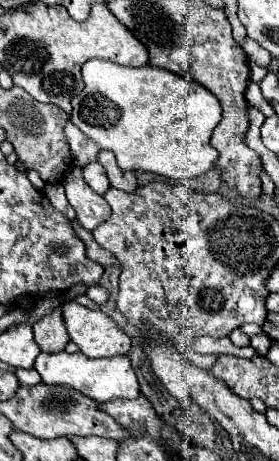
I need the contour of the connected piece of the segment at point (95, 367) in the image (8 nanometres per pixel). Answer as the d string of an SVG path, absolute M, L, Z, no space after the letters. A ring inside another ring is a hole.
M65 351L39 353L39 357L35 359L35 369L39 371L39 375L45 383L73 385L75 389L81 389L81 393L85 393L87 397L93 397L101 403L107 403L113 399L135 399L141 395L137 375L135 375L133 367L129 365L129 357L125 357L125 355L113 357L113 359L89 359L81 351L73 353L73 355L69 355Z

